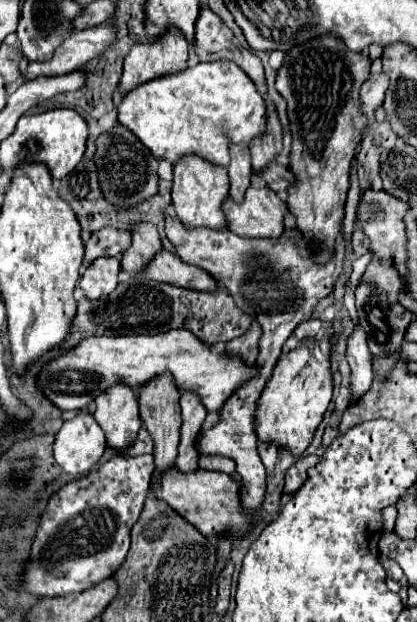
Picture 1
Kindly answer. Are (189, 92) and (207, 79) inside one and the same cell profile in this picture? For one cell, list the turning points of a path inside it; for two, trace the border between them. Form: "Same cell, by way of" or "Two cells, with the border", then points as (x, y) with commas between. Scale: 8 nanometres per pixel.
Same cell, by way of (191, 79)

